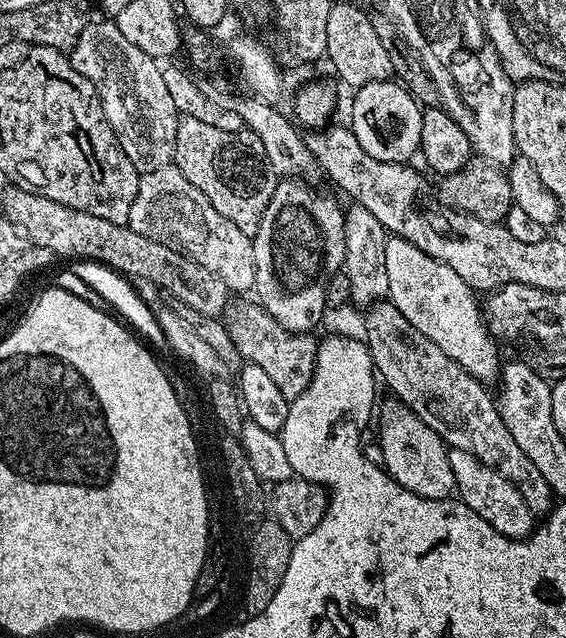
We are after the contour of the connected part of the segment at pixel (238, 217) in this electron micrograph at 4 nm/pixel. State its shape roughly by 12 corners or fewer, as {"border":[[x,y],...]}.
{"border":[[181,116],[174,167],[256,235],[278,183],[257,136]]}

